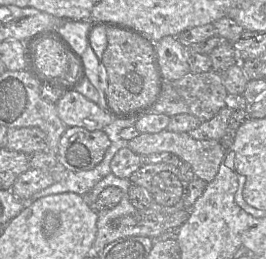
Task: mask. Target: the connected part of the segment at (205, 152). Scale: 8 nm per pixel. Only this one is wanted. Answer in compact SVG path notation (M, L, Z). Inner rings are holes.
M167 129L139 134L128 141L127 147L143 157L162 152L175 154L190 164L196 176L206 183L215 178L224 157L224 149L217 140L197 140L186 132Z

